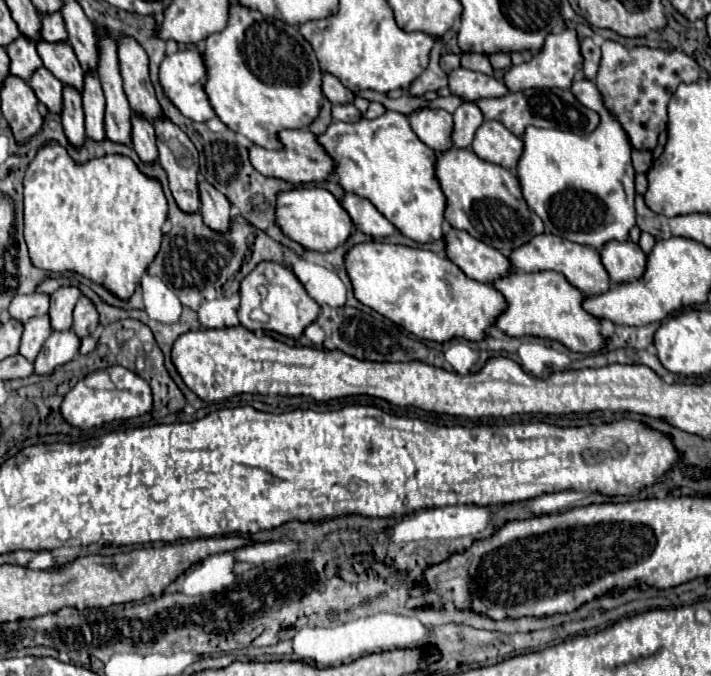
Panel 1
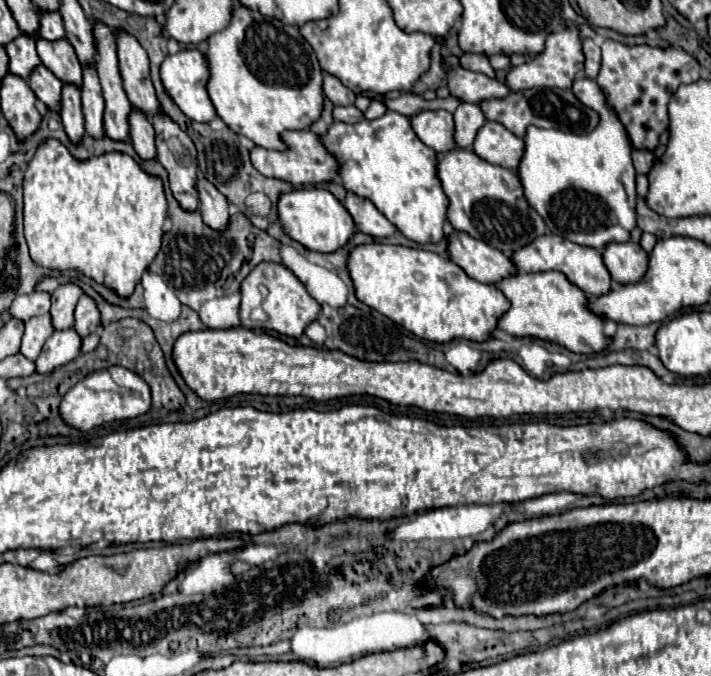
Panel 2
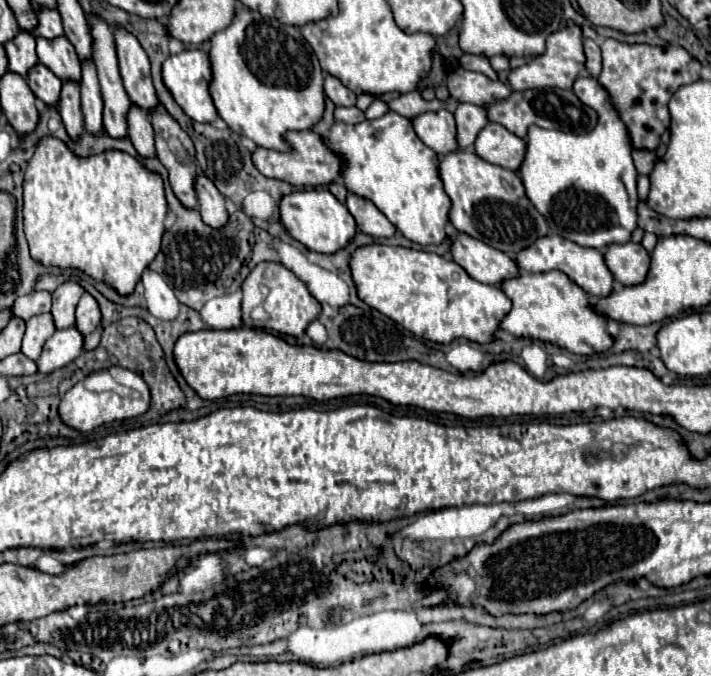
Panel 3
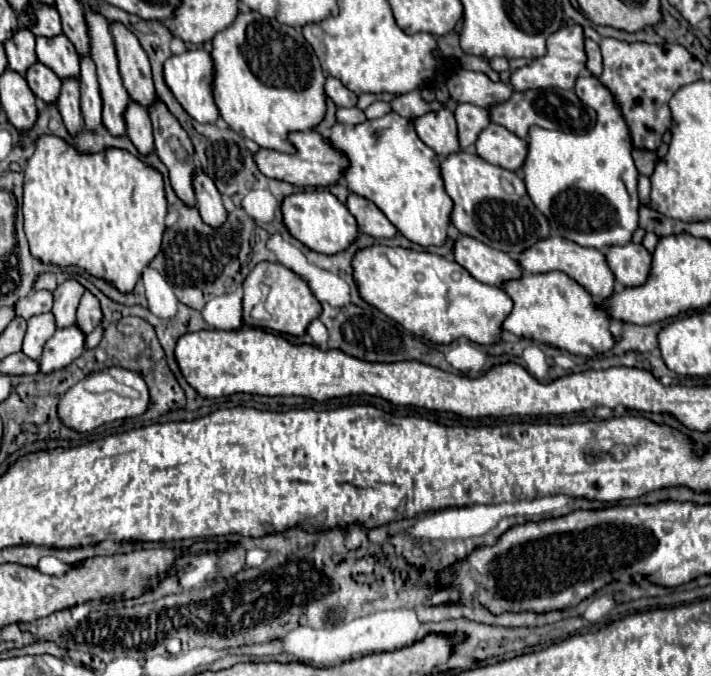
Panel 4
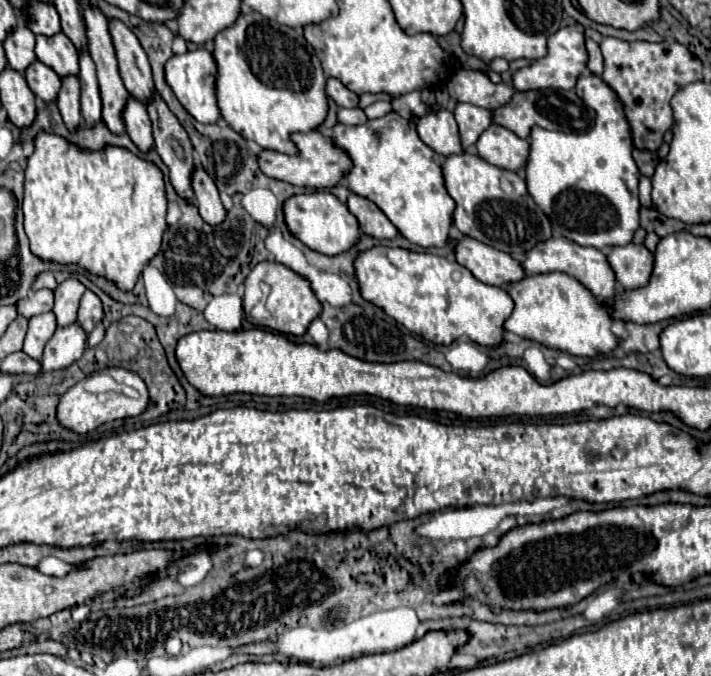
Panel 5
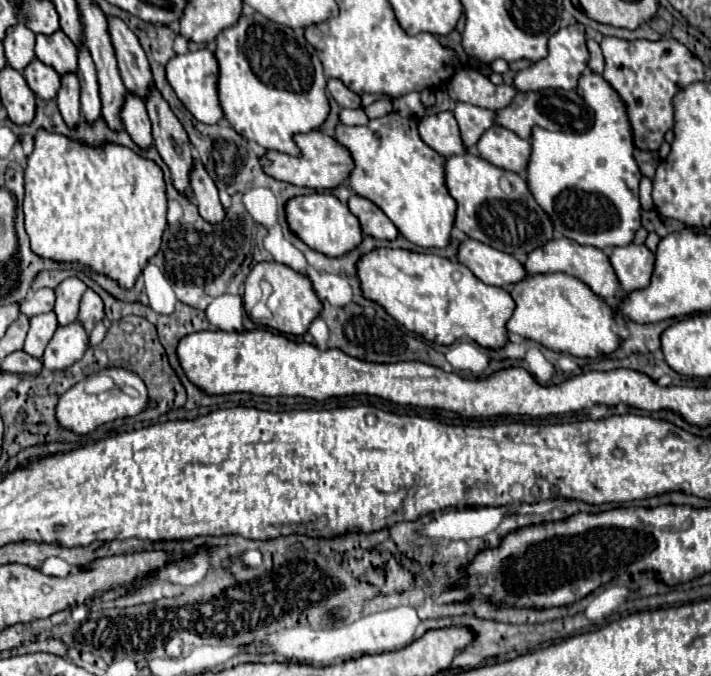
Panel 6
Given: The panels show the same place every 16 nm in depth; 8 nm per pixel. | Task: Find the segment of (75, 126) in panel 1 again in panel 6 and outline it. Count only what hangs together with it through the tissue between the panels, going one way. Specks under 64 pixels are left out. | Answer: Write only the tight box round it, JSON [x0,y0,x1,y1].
[56,72,82,126]

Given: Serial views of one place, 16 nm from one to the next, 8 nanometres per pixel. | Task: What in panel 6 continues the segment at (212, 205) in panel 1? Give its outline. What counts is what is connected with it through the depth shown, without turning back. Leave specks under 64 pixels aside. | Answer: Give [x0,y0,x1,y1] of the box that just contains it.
[190,162,224,224]

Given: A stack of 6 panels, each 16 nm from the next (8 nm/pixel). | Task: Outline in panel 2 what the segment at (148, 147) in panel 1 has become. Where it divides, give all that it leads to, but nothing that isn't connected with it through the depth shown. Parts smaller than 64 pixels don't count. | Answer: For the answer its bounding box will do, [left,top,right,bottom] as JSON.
[128,108,156,160]

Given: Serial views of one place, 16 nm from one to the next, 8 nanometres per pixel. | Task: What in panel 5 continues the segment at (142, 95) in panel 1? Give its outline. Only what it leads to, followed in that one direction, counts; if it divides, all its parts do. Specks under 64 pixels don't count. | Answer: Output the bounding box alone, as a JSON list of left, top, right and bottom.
[108,20,154,104]

